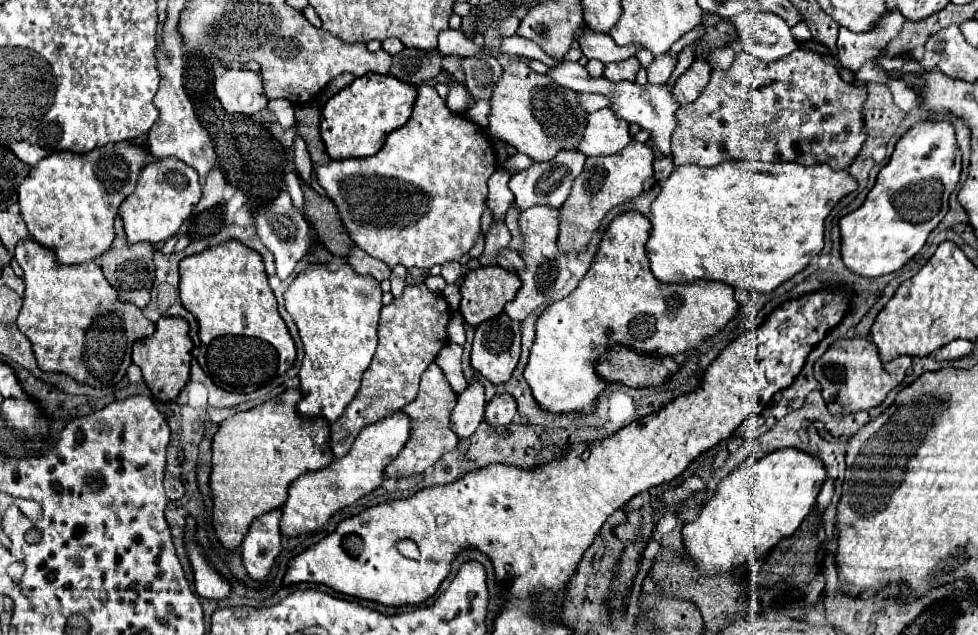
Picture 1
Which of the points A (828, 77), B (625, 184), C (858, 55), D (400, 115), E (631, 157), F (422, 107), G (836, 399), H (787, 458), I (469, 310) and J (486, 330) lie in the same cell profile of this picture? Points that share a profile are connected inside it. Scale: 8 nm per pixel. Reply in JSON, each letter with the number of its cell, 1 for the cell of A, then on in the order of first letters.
{"A":1,"B":2,"C":3,"D":4,"E":2,"F":5,"G":6,"H":7,"I":8,"J":9}

